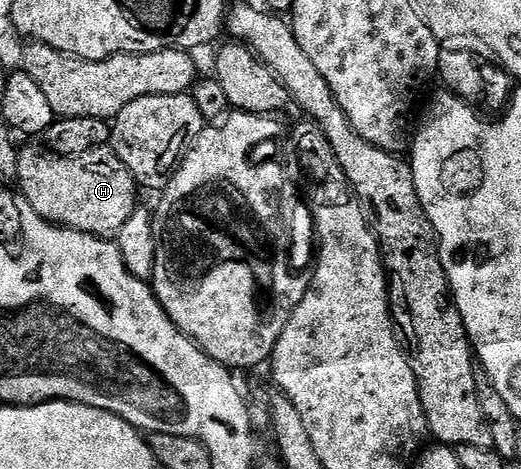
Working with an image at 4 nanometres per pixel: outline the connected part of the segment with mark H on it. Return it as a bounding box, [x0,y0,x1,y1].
[17,146,137,237]

